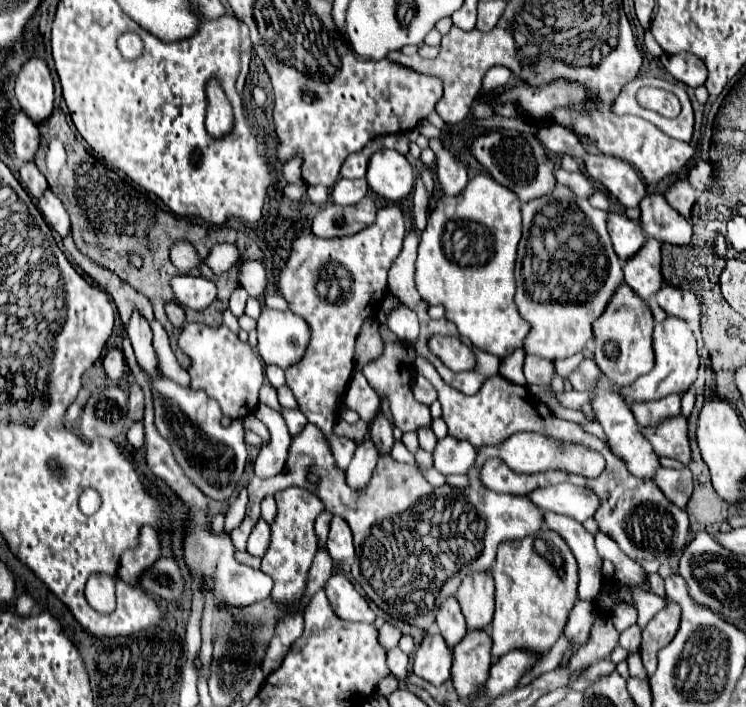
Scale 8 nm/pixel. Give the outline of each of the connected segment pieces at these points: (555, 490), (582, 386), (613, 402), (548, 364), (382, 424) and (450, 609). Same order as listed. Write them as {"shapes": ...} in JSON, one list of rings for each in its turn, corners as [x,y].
{"shapes":[[[[555,484],[539,488],[533,490],[529,498],[535,506],[543,510],[553,510],[557,514],[565,514],[577,522],[593,518],[595,510],[599,510],[599,496],[593,490],[573,484]]],[[[585,358],[579,364],[579,368],[569,376],[569,380],[571,380],[575,390],[589,390],[589,388],[593,388],[597,378],[601,378],[601,370],[595,366],[593,358]]],[[[601,378],[595,384],[593,392],[595,392],[595,398],[593,398],[591,406],[593,406],[593,410],[595,410],[597,418],[599,418],[599,424],[603,426],[603,430],[607,434],[607,444],[613,450],[613,454],[619,456],[625,462],[627,470],[633,476],[643,478],[643,480],[653,480],[655,470],[661,468],[659,456],[655,454],[655,450],[651,450],[651,444],[647,444],[647,438],[643,438],[643,432],[639,430],[639,426],[637,426],[637,422],[635,422],[629,406],[625,404],[625,400],[609,386],[609,382],[605,378]]],[[[525,356],[525,366],[523,366],[527,384],[537,384],[537,386],[545,386],[553,382],[553,374],[555,374],[555,364],[547,358],[539,358],[539,356]]],[[[377,416],[371,430],[369,430],[371,442],[375,442],[379,456],[385,456],[393,448],[393,426],[385,416]]],[[[455,596],[447,598],[447,602],[443,602],[443,606],[439,608],[437,626],[439,626],[441,636],[449,644],[449,648],[453,648],[455,642],[463,638],[463,632],[467,632],[465,618],[463,618],[463,612],[459,610],[459,602],[455,602]]]]}

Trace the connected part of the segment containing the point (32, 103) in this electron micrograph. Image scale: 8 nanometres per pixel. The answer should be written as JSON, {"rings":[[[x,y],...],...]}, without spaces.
{"rings":[[[29,58],[19,74],[15,84],[15,96],[21,104],[21,110],[27,116],[41,124],[51,116],[53,110],[53,78],[43,58]]]}

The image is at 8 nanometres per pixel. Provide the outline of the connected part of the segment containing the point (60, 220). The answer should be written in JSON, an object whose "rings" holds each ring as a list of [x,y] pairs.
{"rings":[[[51,188],[43,192],[43,198],[39,198],[37,208],[39,208],[39,212],[43,214],[45,222],[47,222],[61,238],[69,232],[69,216],[67,216],[67,212],[65,212],[65,206],[63,206],[63,202],[51,192]]]}

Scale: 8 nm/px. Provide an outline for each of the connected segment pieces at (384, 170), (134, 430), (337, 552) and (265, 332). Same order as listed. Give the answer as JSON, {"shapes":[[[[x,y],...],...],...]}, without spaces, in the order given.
{"shapes":[[[[379,150],[371,156],[367,168],[367,182],[381,198],[399,202],[415,186],[415,174],[409,160],[395,150]]],[[[131,422],[129,430],[127,430],[127,440],[135,448],[143,446],[143,424],[141,422]]],[[[333,516],[333,520],[331,520],[327,550],[335,562],[341,562],[341,560],[347,560],[353,556],[351,528],[347,526],[347,522],[341,516]]],[[[263,308],[257,318],[259,356],[265,364],[277,364],[283,370],[295,364],[309,342],[309,326],[291,310]]]]}

